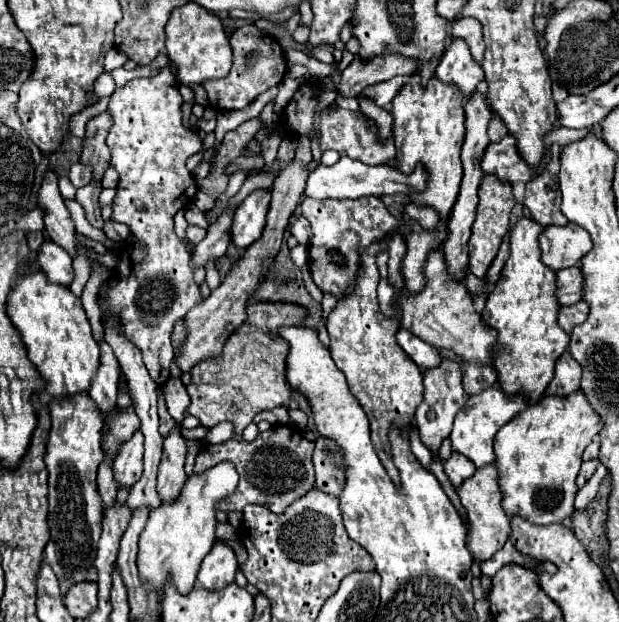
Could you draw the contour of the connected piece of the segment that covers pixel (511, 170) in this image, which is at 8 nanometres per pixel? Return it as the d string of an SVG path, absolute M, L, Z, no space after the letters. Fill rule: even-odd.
M503 136L499 142L493 142L485 148L481 158L483 174L493 174L503 182L529 182L533 178L533 170L521 160L515 140L511 136Z

